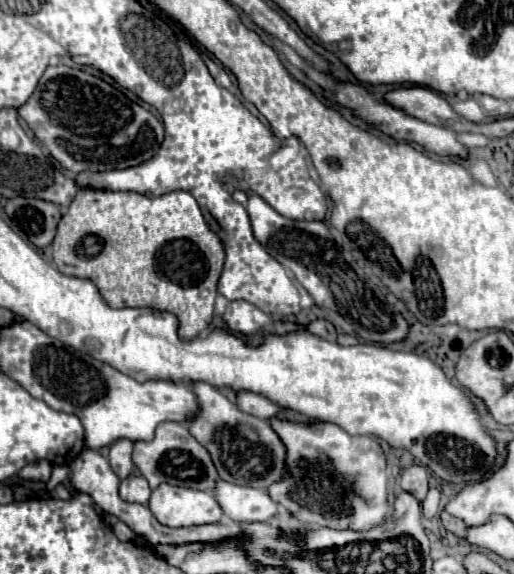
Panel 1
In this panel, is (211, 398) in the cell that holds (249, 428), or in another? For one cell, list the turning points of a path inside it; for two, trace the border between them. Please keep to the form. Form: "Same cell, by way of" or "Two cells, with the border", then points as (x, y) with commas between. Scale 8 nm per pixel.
Same cell, by way of (216, 395)

